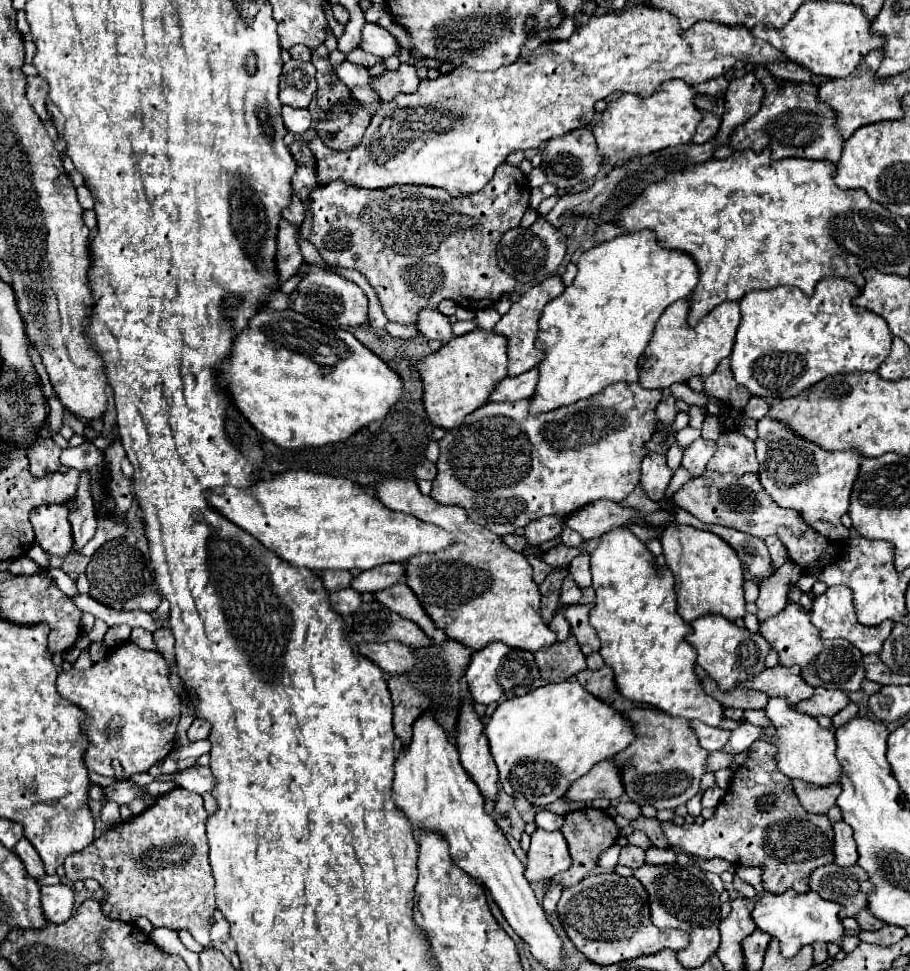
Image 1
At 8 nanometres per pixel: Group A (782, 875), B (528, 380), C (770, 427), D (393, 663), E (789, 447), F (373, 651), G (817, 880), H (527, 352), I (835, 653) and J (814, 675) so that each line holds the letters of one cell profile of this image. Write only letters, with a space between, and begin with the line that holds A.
A
B
C E
D F
G
H
I J

